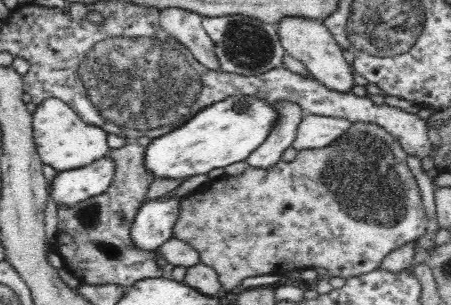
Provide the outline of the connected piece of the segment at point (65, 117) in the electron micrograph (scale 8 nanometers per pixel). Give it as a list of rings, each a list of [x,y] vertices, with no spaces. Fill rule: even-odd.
[[[50,98],[39,104],[33,112],[33,138],[43,164],[57,172],[86,167],[109,153],[107,133],[100,127],[86,124],[82,118],[60,99]]]

